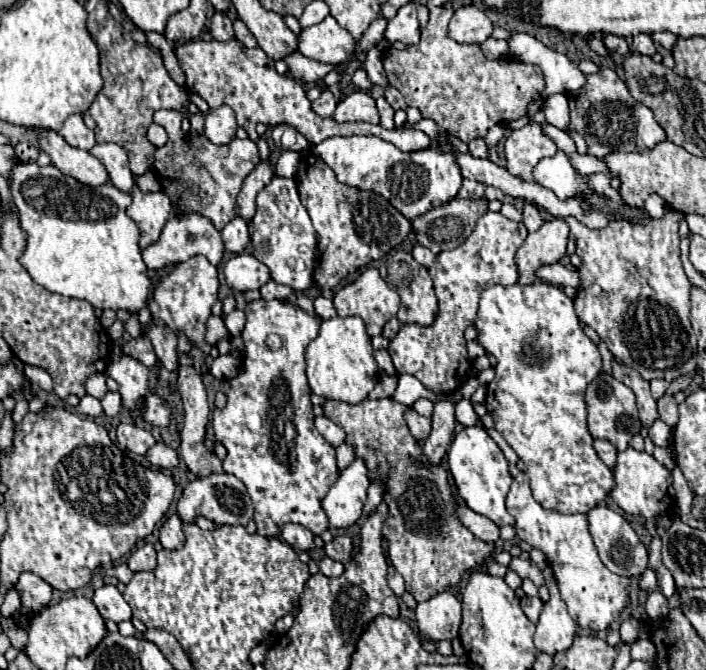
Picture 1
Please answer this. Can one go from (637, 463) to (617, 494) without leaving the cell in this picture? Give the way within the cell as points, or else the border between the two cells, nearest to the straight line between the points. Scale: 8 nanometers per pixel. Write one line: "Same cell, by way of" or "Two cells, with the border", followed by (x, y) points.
Same cell, by way of (630, 479)

